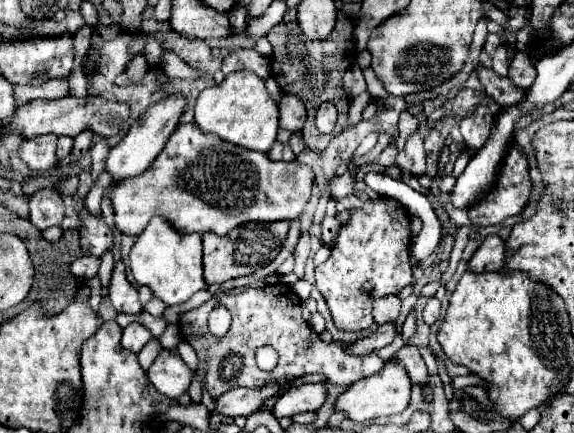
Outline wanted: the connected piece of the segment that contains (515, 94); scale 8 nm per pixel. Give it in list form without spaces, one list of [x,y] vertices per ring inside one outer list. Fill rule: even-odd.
[[[476,65],[474,73],[478,75],[482,87],[486,89],[486,93],[498,103],[498,105],[510,105],[510,101],[518,101],[518,97],[522,97],[522,89],[514,87],[510,83],[510,79],[502,79],[498,77],[492,69],[486,69],[484,65]]]

